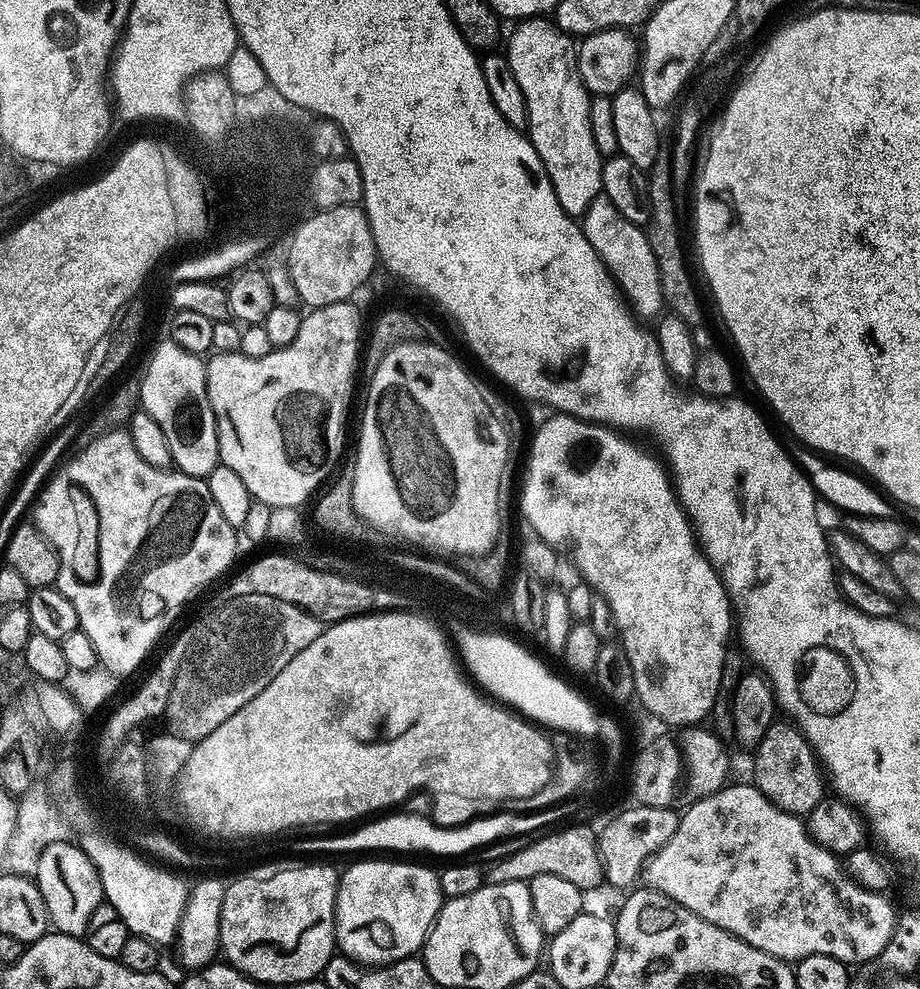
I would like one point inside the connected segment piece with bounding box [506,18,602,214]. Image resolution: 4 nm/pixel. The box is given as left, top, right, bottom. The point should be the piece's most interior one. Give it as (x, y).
(559, 128)

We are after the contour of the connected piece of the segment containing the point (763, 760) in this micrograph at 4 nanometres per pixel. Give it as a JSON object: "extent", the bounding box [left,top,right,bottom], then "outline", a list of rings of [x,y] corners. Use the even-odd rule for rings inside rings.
{"extent":[752,722,826,818],"outline":[[[773,722],[767,726],[767,732],[761,738],[759,744],[754,748],[756,753],[756,761],[752,764],[752,776],[754,786],[770,801],[775,804],[777,808],[782,811],[788,812],[792,816],[799,818],[807,817],[813,808],[818,806],[820,800],[825,798],[826,791],[824,791],[824,784],[826,788],[826,780],[822,775],[821,765],[818,763],[818,757],[812,750],[811,744],[808,739],[804,737],[804,733],[791,722]]]}

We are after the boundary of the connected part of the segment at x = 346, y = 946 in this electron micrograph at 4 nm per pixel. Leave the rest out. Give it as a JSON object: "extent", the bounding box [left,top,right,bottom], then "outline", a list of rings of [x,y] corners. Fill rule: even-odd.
{"extent":[334,858,445,966],"outline":[[[360,858],[349,866],[345,872],[341,871],[338,876],[336,890],[336,907],[334,909],[334,940],[339,951],[349,960],[355,961],[360,966],[383,966],[393,964],[397,960],[415,957],[424,947],[424,941],[428,938],[428,931],[436,921],[436,915],[440,913],[440,907],[445,902],[445,897],[440,889],[440,877],[437,869],[427,868],[424,864],[407,864],[404,858]]]}

